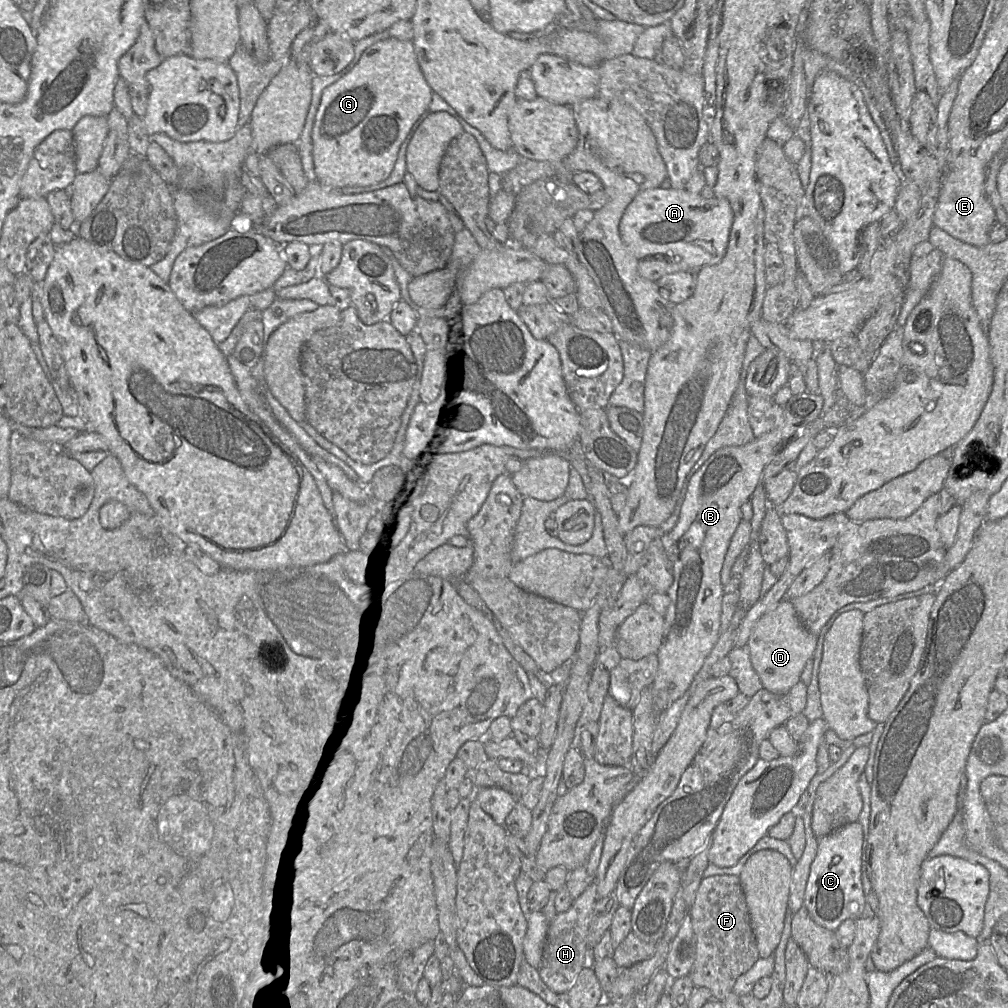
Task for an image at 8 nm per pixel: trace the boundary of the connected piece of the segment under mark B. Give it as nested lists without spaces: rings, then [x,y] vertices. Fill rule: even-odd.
[[[804,392],[792,395],[783,406],[784,419],[781,425],[745,445],[728,446],[717,450],[691,478],[677,523],[671,531],[660,536],[672,565],[673,583],[667,592],[670,604],[664,616],[662,643],[657,652],[658,671],[651,685],[656,713],[665,711],[688,690],[720,637],[724,596],[720,575],[731,539],[742,520],[742,505],[750,499],[757,485],[762,482],[766,465],[789,440],[822,414],[823,405],[824,399],[820,393]]]

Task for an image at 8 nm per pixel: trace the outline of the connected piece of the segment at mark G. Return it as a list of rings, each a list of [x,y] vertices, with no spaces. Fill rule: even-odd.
[[[389,37],[368,47],[352,70],[322,92],[311,132],[316,180],[324,186],[342,189],[370,186],[387,179],[400,146],[414,123],[428,110],[432,93],[417,61],[412,41]]]

